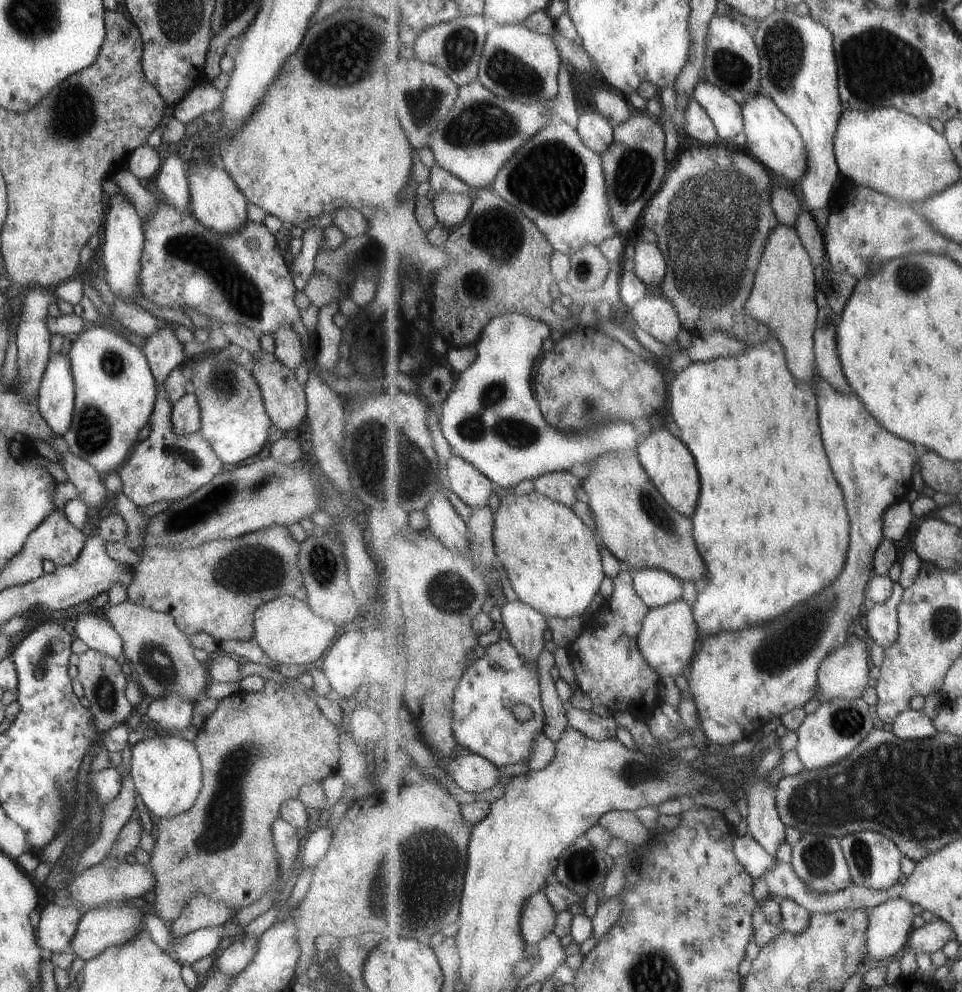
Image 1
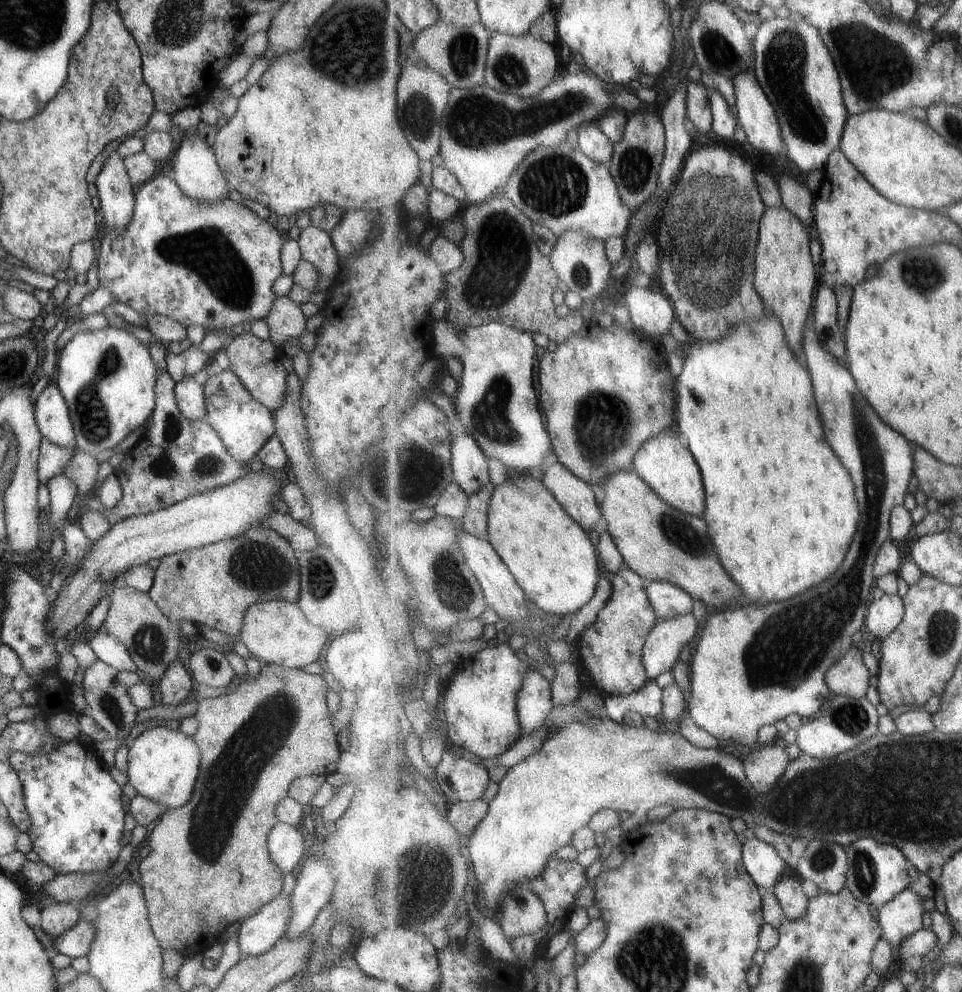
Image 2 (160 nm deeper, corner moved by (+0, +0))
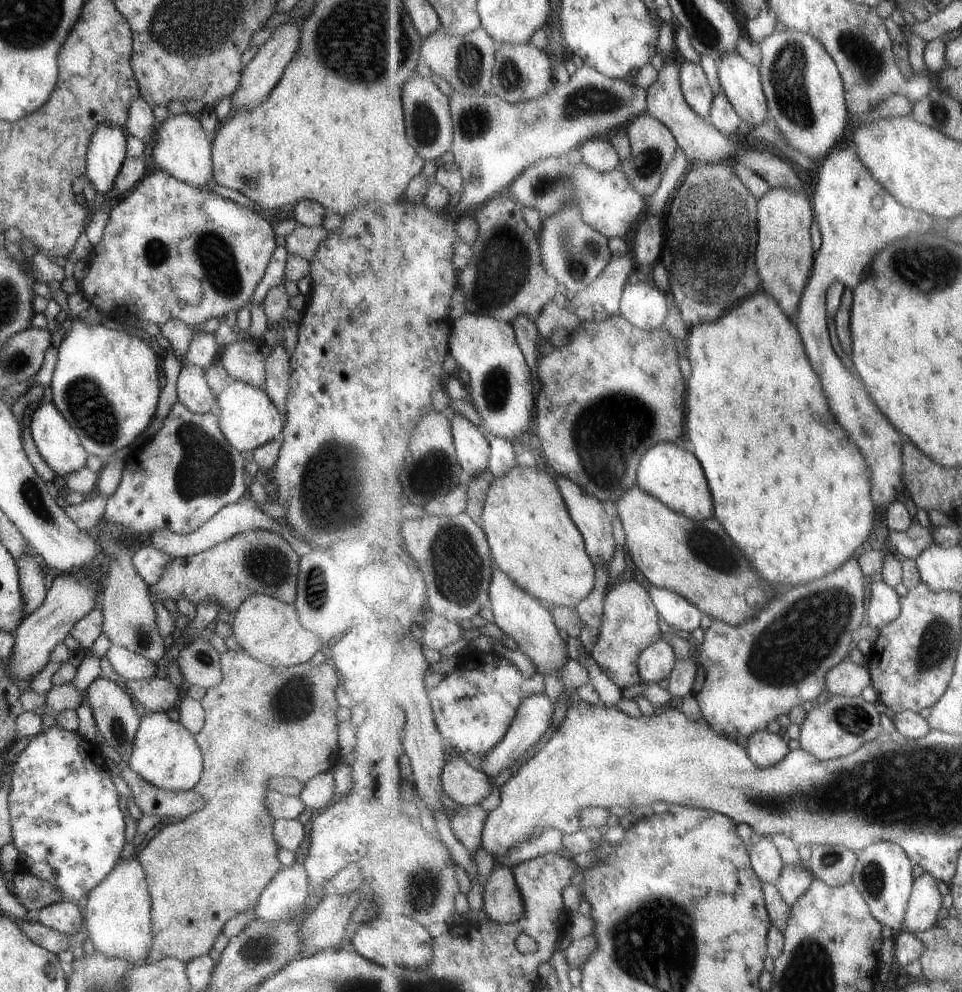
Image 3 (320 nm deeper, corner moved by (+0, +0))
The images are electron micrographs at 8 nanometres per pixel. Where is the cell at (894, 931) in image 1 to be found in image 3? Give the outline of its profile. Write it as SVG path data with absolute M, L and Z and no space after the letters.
M927 872L916 878L903 930L916 934L928 931L937 924L939 912L943 908L943 894L937 883L938 880Z

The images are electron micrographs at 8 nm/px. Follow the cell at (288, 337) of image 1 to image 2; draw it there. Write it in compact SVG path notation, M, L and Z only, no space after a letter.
M287 295L277 296L271 303L264 321L267 323L270 341L279 348L282 342L304 332L306 318L302 306L291 301Z

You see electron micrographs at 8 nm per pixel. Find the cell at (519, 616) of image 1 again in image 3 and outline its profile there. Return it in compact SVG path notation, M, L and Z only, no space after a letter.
M540 691L535 695L531 695L525 700L516 718L513 719L512 726L509 727L505 738L491 752L477 759L479 768L483 769L490 777L499 776L503 770L511 768L531 746L535 746L547 734L547 730L551 729L555 707L553 702Z

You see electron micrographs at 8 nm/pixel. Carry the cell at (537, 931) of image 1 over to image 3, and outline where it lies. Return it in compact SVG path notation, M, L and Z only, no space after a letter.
M495 865L484 885L483 910L494 924L513 924L523 918L524 898L511 868Z

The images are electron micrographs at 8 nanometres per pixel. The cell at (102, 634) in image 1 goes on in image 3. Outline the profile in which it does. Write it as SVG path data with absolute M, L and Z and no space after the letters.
M110 645L104 652L113 670L124 680L138 681L155 677L156 665L152 660L123 647Z

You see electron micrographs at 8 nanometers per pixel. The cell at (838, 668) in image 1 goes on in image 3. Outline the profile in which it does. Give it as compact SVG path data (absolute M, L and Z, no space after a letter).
M849 658L828 672L827 688L835 695L861 696L867 686L872 686L869 669L856 665Z

